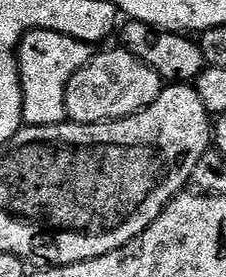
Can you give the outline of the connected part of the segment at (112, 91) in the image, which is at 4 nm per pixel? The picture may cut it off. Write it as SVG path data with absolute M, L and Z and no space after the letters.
M122 48L103 50L96 53L69 80L65 92L65 108L67 118L77 124L97 124L98 122L117 122L120 118L128 118L138 110L143 110L157 100L157 96L164 88L164 81L137 56Z

